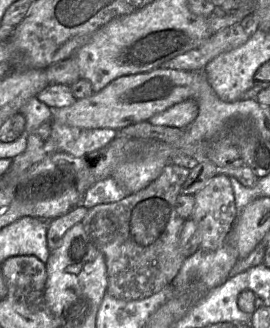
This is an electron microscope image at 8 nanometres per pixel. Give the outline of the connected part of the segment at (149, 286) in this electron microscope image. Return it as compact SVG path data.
M166 165L160 176L144 189L113 203L89 208L81 222L94 246L102 253L107 269L106 293L114 298L133 301L150 297L171 284L185 261L180 248L180 235L185 220L177 213L176 203L182 185L191 169Z

